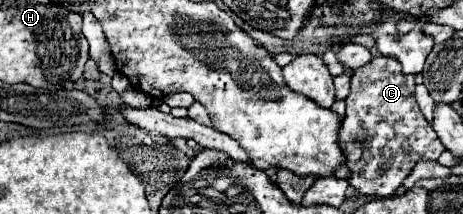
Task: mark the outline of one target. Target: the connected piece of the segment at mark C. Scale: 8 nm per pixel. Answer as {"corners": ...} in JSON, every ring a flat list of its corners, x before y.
{"corners":[[379,54,371,58,371,62,363,66,363,70,355,70,351,78,351,92,345,98,345,102,347,102,347,112,339,130,339,142,347,154,347,166,351,170,349,182,361,194,381,196,381,198,393,196,395,190,403,184,407,174,413,170,413,166,421,158,437,160,441,152,445,150,439,136,435,134,431,124,425,120,421,108,415,102,415,76,405,76,395,58]]}

